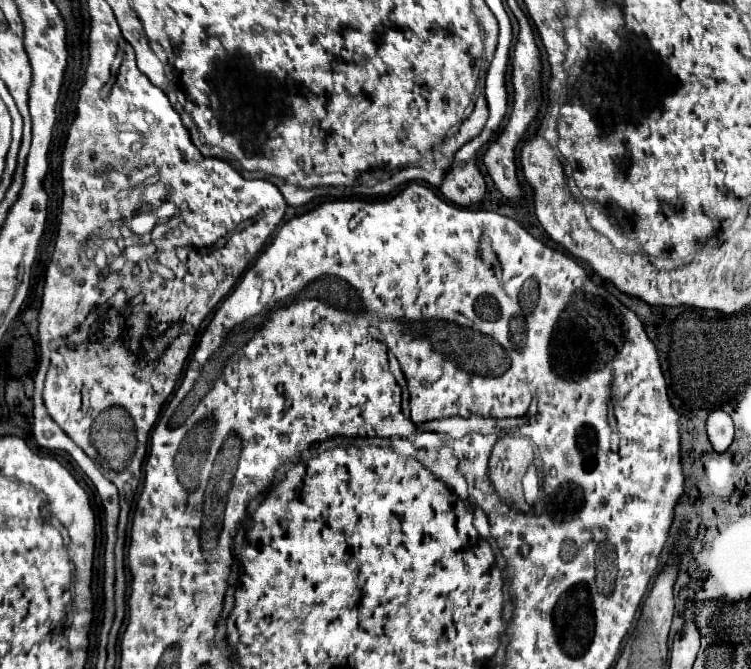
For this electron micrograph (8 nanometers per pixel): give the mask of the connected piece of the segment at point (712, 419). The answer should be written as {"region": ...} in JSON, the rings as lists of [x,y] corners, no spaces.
{"region":[[[713,411],[707,419],[707,435],[717,453],[723,453],[733,443],[733,421],[723,411]]]}

